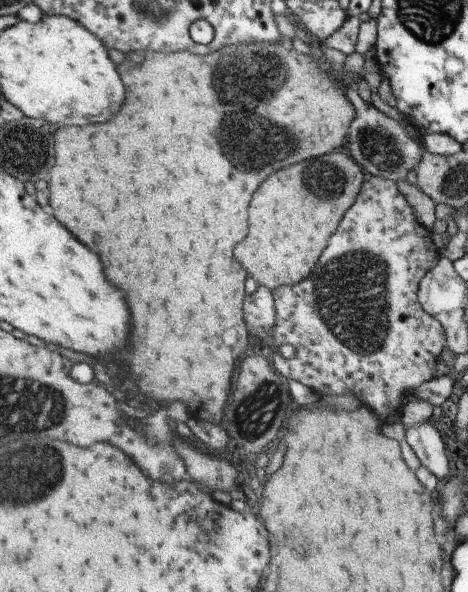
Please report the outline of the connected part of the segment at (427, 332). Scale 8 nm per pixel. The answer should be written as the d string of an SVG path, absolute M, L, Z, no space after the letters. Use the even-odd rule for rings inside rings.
M385 177L367 178L363 185L363 192L359 193L358 199L353 207L346 212L342 218L342 222L338 226L338 230L330 238L325 251L319 262L315 265L314 271L301 283L294 285L285 285L274 290L274 299L276 304L276 327L274 328L273 339L270 342L267 353L273 353L269 357L273 361L276 369L287 379L297 380L297 382L306 385L311 390L319 392L320 396L331 396L331 394L352 393L361 402L373 409L381 416L385 424L390 424L399 421L405 400L414 394L416 388L419 388L424 382L430 381L436 376L438 361L442 357L445 349L445 344L448 344L448 338L445 336L445 327L423 308L419 298L419 289L422 283L422 278L439 264L441 252L434 247L431 241L431 231L428 230L415 216L411 204L407 202L407 198L399 192L397 184L394 180ZM283 344L291 344L296 353L285 358L279 348Z

